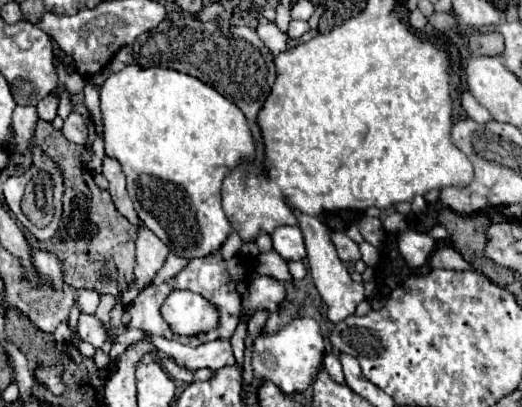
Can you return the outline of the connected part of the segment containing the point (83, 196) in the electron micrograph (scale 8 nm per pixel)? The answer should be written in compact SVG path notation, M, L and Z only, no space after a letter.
M38 121L36 133L34 133L34 145L40 145L40 149L56 161L62 177L64 177L64 195L62 195L62 223L58 233L48 241L30 239L30 245L42 251L56 253L64 263L66 283L80 289L92 289L98 293L110 293L118 297L122 293L122 265L124 265L124 283L130 285L134 265L136 265L136 253L134 253L134 241L138 237L138 231L134 225L128 225L128 221L116 211L110 193L98 189L98 185L92 179L92 173L88 173L86 167L80 163L80 153L84 147L68 143L68 139L54 129L50 123Z

